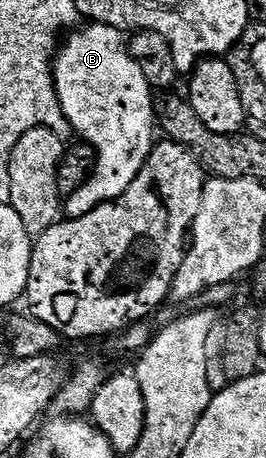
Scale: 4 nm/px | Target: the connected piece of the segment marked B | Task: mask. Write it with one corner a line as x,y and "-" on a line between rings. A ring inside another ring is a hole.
85,25
89,26
74,29
64,39
54,57
53,81
61,111
70,129
96,151
91,176
64,199
66,219
87,216
102,202
125,194
149,159
157,138
153,89
129,54
126,35
113,26

